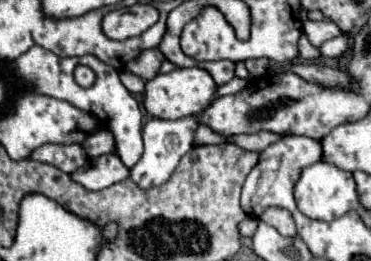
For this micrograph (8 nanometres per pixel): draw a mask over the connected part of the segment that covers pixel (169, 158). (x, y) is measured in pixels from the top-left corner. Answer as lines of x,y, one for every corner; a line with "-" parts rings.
182,117
176,121
166,121
166,119
150,119
144,125
144,155
142,159
130,169
130,179
146,189
146,187
156,187
158,183
166,183
170,175
174,173
180,157
194,147
194,133
198,129
198,117

